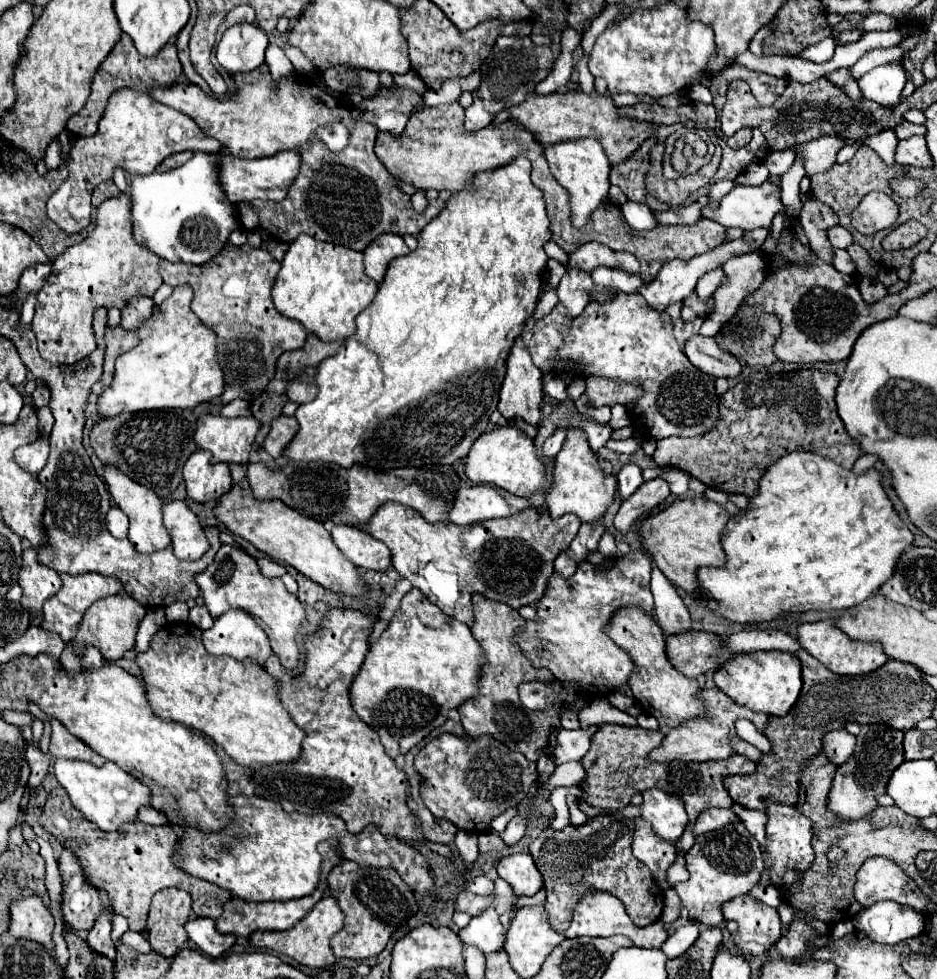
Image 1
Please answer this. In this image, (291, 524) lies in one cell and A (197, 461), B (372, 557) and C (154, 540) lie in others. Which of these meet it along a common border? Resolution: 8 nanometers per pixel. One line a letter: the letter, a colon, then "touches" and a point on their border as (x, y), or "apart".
A: touches (226, 492)
B: touches (342, 553)
C: apart

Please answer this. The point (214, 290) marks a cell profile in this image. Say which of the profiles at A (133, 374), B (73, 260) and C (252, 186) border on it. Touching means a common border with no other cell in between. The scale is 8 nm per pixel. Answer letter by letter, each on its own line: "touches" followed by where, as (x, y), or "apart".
A: touches (208, 328)
B: touches (159, 272)
C: apart

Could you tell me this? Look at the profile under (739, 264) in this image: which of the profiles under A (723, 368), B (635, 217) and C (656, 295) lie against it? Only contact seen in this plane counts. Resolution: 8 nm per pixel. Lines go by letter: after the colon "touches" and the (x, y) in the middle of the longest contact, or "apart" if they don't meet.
A: touches (707, 335)
B: apart
C: touches (736, 256)

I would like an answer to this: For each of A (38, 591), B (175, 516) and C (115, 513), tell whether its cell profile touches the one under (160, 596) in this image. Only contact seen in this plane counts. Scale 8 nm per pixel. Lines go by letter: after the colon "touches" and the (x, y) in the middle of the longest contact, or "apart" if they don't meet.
A: touches (46, 565)
B: touches (193, 560)
C: touches (112, 534)

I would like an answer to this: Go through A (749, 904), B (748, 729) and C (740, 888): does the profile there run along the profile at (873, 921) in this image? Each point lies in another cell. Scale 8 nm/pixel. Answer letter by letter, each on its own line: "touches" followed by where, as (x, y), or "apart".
A: apart
B: apart
C: apart

